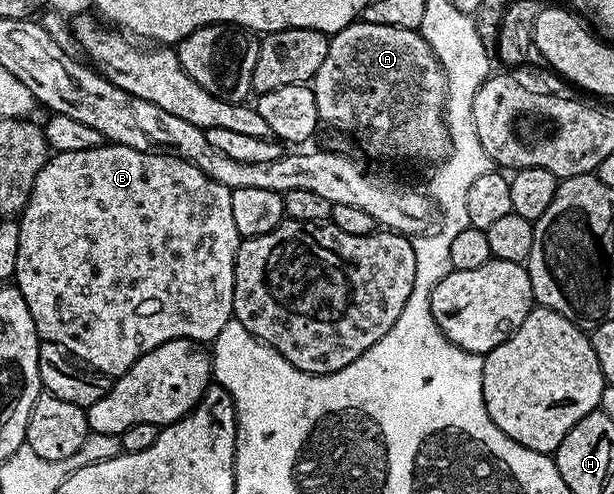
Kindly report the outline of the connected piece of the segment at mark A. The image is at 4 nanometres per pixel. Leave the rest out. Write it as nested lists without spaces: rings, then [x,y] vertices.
[[[360,19],[358,22],[345,26],[339,32],[334,33],[327,41],[327,53],[325,62],[321,62],[321,70],[315,75],[317,81],[317,114],[324,125],[336,128],[339,132],[352,132],[361,143],[367,147],[371,156],[384,156],[387,160],[435,160],[442,162],[447,158],[447,152],[451,148],[447,123],[443,117],[443,107],[447,101],[447,75],[441,66],[441,62],[433,54],[429,42],[425,42],[423,35],[414,28],[402,28],[401,26],[385,26],[374,24]]]

